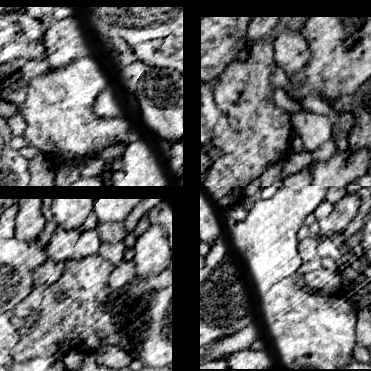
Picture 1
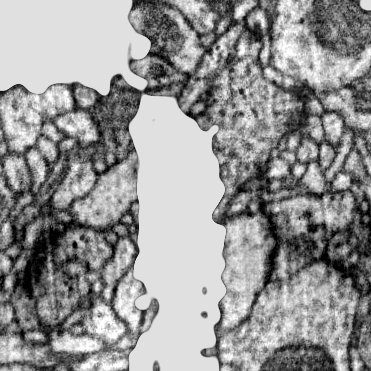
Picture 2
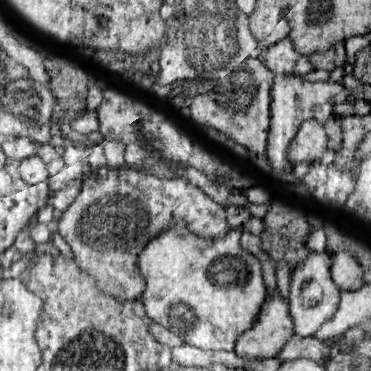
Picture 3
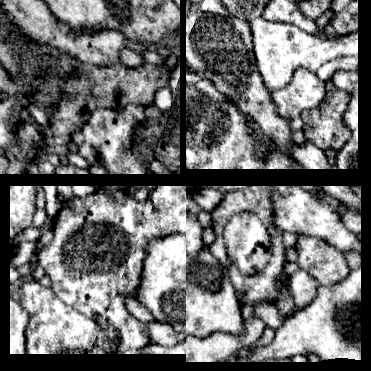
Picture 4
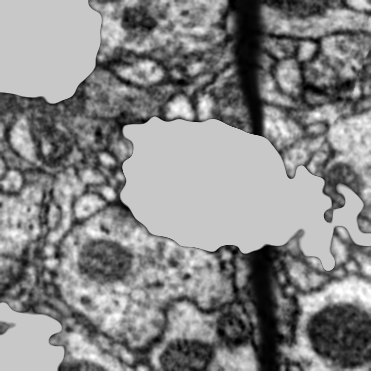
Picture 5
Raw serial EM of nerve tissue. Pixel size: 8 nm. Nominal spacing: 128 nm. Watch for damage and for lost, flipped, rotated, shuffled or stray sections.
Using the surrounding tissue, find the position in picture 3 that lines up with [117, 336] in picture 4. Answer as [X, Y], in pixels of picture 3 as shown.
[120, 355]

